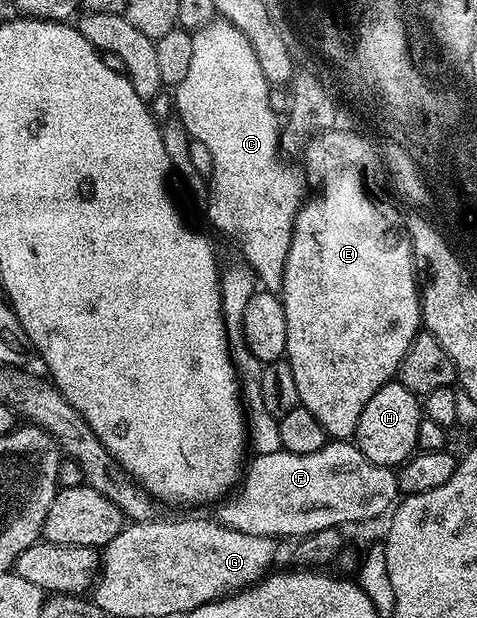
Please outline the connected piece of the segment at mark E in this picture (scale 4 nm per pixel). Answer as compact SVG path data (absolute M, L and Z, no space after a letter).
M344 173L332 177L323 184L321 195L307 200L296 215L292 229L292 244L286 257L284 279L278 294L284 301L286 313L286 359L294 373L294 385L298 385L300 406L304 407L322 425L325 436L336 441L348 441L355 436L358 417L362 417L362 409L382 385L393 382L400 370L400 362L406 357L410 345L422 331L420 318L420 292L418 290L418 272L412 257L412 245L399 230L395 231L390 224L384 223L380 211L375 207L374 199L366 190L361 176L356 173Z

